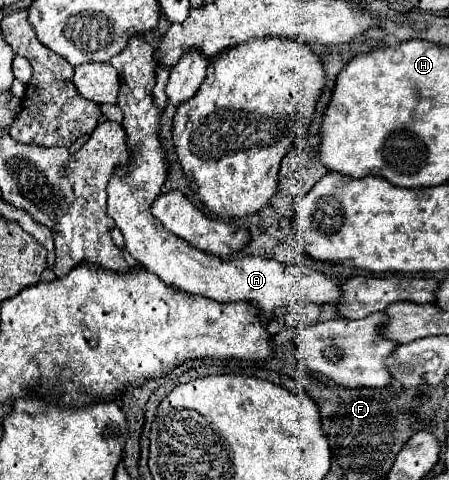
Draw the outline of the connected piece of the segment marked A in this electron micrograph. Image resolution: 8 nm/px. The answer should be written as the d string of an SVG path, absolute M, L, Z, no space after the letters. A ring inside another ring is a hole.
M139 35L129 37L127 47L111 59L111 65L121 77L121 89L117 105L123 111L123 129L127 133L127 145L133 153L133 161L123 169L119 167L107 185L107 213L113 217L115 225L125 237L125 249L143 263L143 267L159 275L167 285L203 295L207 299L229 303L247 301L261 311L273 311L277 307L291 307L297 303L337 303L341 279L333 275L323 275L309 267L283 265L275 259L265 257L241 257L241 259L221 259L207 255L187 241L171 235L153 215L151 203L159 197L161 187L167 179L165 157L159 145L161 113L153 105L151 89L155 87L155 49Z

